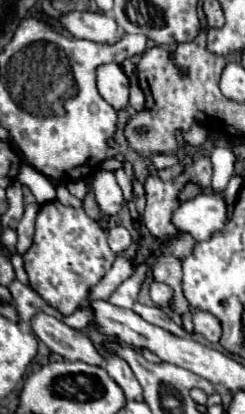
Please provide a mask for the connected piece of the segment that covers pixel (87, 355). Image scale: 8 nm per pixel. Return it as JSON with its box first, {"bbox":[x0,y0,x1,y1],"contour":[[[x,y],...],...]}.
{"bbox":[30,313,104,367],"contour":[[[46,313],[34,315],[30,325],[36,337],[44,341],[52,353],[64,357],[66,361],[84,361],[96,367],[104,363],[104,357],[100,355],[100,351],[94,347],[92,339],[84,331],[72,329],[66,323]]]}

